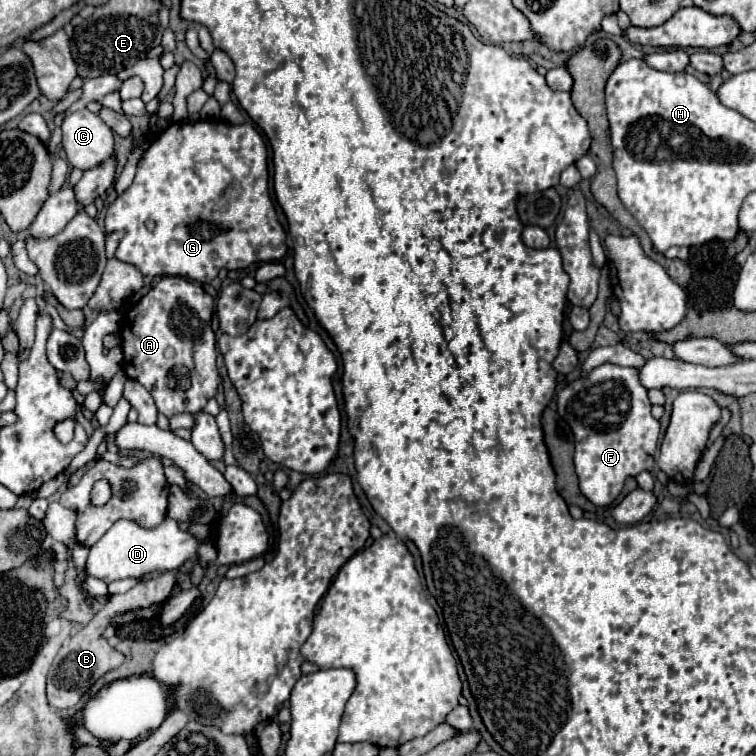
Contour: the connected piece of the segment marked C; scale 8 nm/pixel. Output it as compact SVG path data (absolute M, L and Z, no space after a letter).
M89 109L65 115L61 123L67 161L79 169L91 169L113 153L113 131Z

